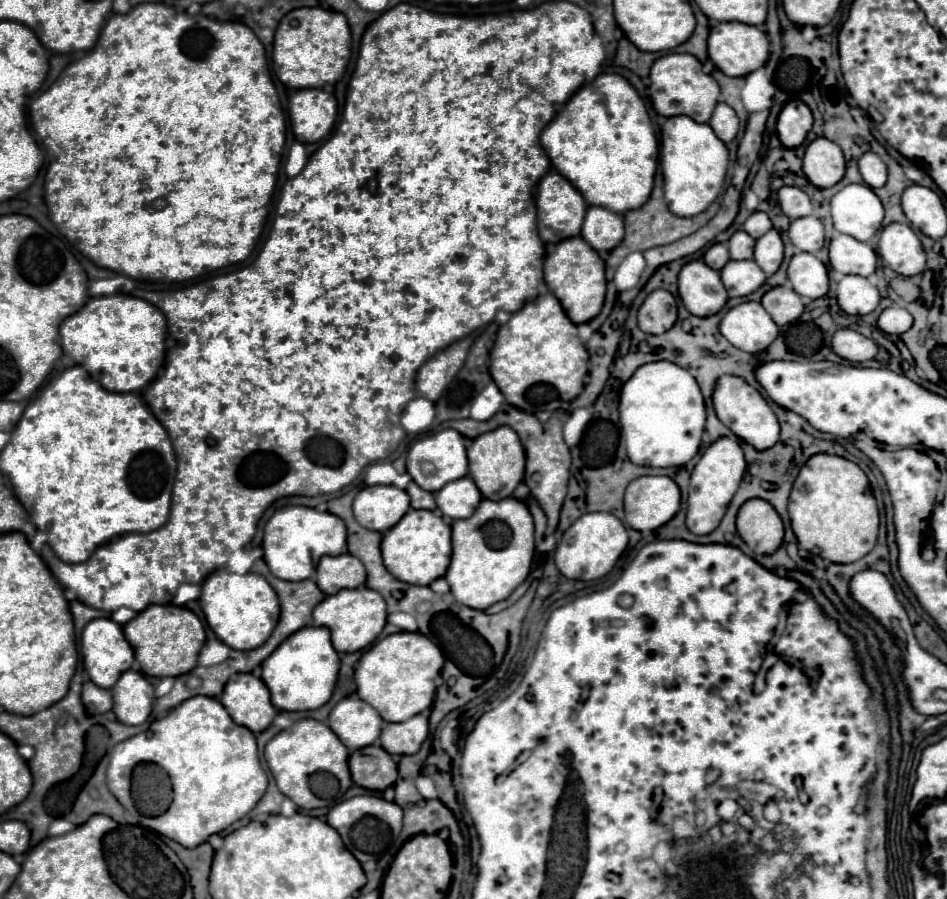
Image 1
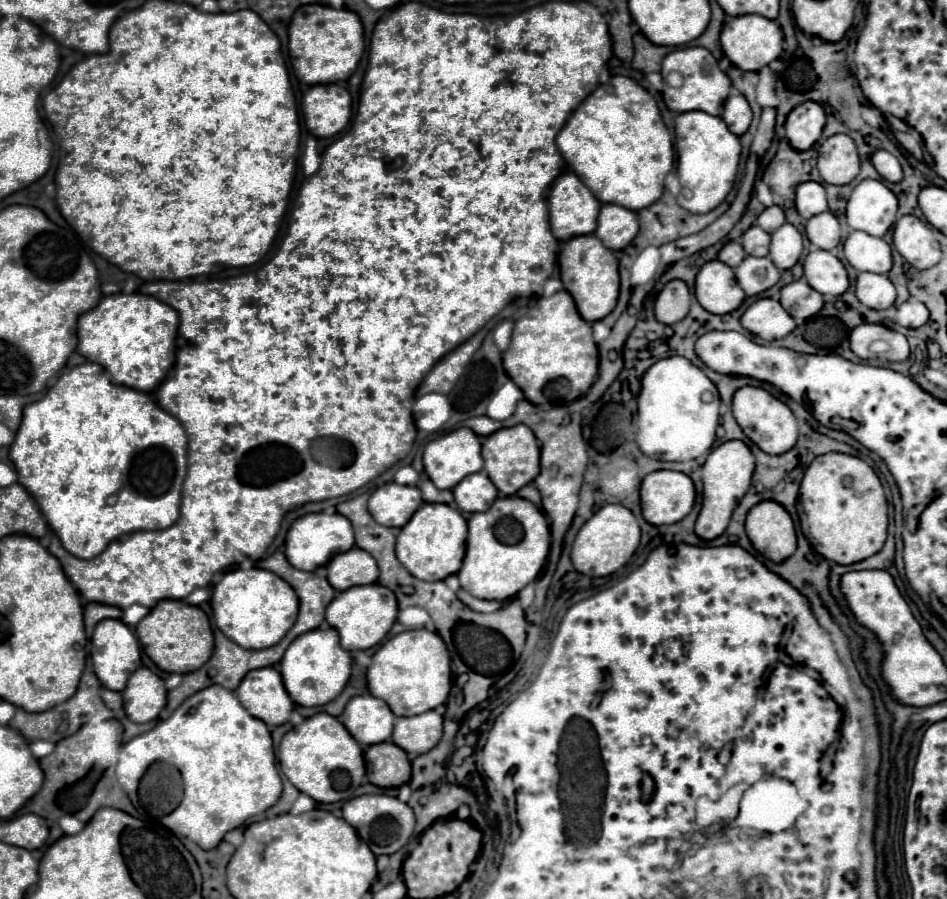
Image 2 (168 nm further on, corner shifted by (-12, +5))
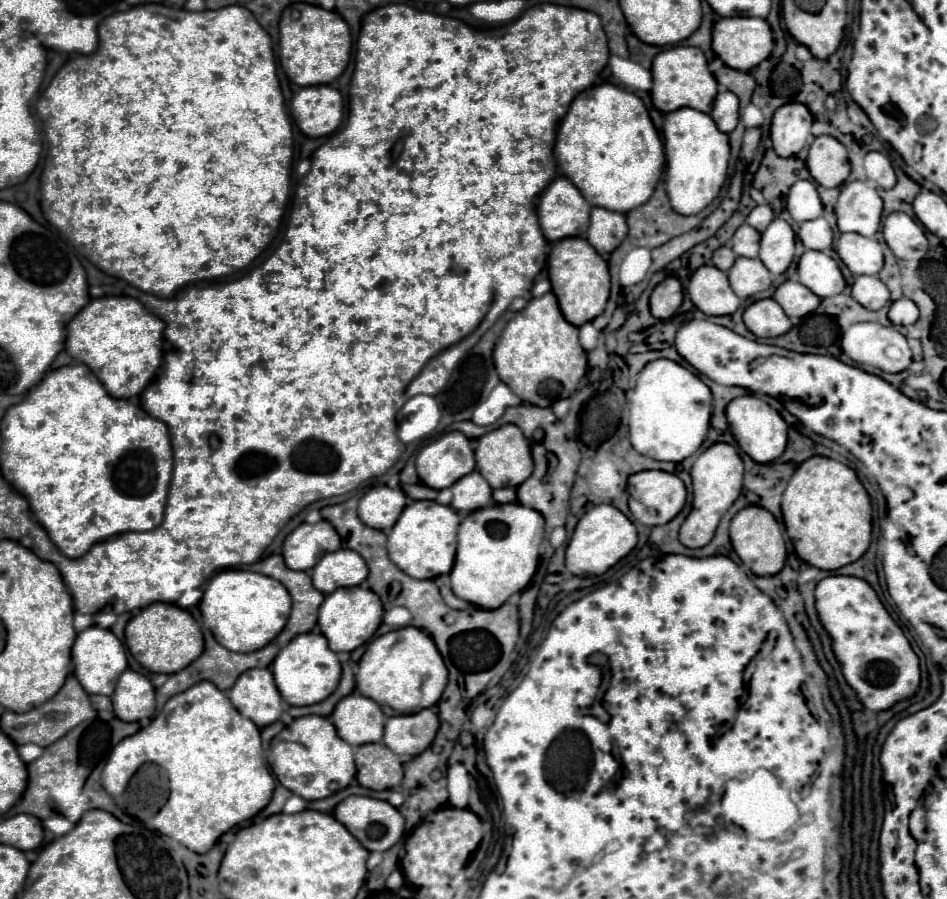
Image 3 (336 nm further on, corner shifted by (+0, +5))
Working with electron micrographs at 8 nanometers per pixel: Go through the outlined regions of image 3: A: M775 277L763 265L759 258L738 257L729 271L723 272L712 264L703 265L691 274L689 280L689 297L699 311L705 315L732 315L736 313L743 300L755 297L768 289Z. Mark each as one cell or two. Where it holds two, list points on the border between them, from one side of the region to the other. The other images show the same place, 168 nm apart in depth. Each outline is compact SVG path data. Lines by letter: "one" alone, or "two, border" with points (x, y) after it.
A: two, border (726, 272), (730, 288), (742, 300)

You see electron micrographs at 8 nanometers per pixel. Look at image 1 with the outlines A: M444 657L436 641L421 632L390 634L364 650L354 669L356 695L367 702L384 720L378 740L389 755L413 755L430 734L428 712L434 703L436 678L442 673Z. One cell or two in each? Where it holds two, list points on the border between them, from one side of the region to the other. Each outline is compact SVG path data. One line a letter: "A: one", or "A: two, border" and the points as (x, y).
A: two, border (427, 712), (416, 713), (403, 721), (384, 723)

